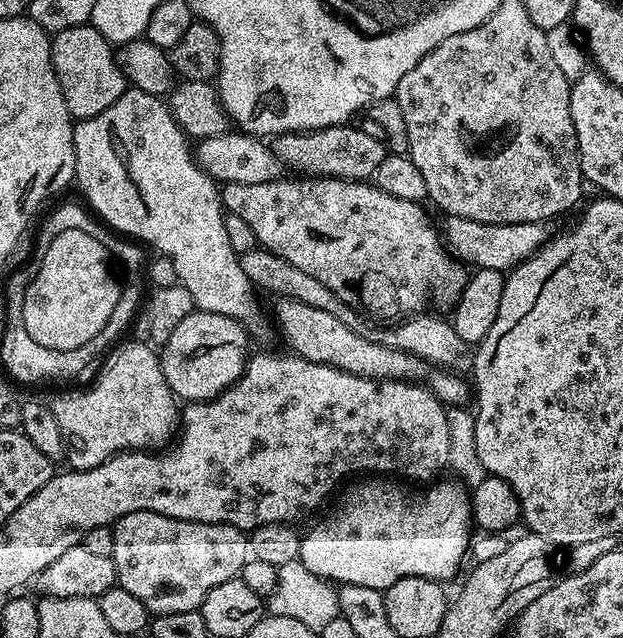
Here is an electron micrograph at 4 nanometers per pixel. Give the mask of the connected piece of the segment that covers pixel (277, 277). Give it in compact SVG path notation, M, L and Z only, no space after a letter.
M255 246L252 250L241 253L238 257L238 265L240 270L244 270L244 274L248 274L251 285L263 293L265 293L264 291L271 292L274 298L304 302L308 306L316 306L316 310L328 310L328 314L336 314L336 318L340 318L340 322L344 322L344 326L348 326L348 330L368 338L380 346L411 352L429 365L449 368L450 371L457 374L466 374L471 371L471 345L466 344L464 338L460 338L460 334L456 334L453 323L449 319L440 320L436 316L415 314L404 320L387 323L385 326L375 326L355 305L345 304L322 282L316 282L316 278L312 278L312 274L300 270L300 266L292 266L292 262L288 262L288 258L280 258L264 247Z

